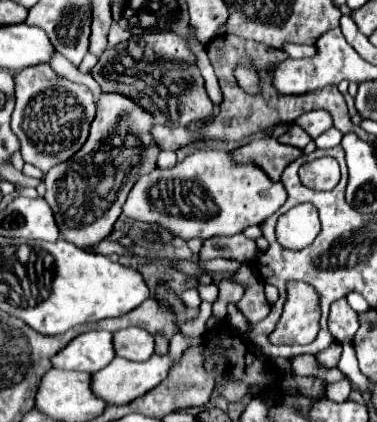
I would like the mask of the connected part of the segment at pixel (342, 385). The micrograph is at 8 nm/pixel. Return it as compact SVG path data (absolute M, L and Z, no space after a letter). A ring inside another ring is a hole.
M348 380L326 384L326 390L324 390L324 398L332 400L332 402L344 402L348 398L348 394L350 394L350 382Z

